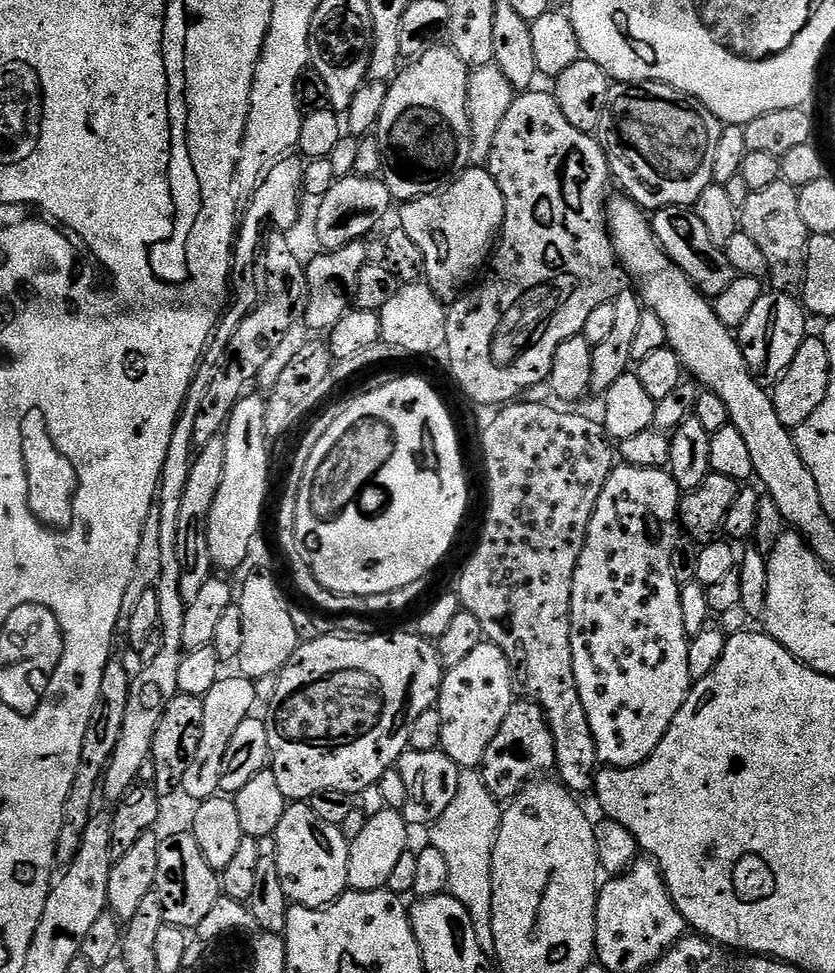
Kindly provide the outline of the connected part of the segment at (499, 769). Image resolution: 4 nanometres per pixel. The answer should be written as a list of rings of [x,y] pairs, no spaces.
[[[517,699],[498,726],[498,734],[486,746],[482,775],[492,797],[501,802],[513,800],[525,784],[551,773],[556,767],[554,734],[544,709],[532,700]]]

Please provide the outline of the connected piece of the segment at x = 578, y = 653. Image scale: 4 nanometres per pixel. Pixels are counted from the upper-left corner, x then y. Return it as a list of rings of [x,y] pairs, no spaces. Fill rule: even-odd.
[[[633,464],[613,467],[610,478],[602,490],[602,498],[598,498],[598,506],[594,510],[594,518],[590,522],[588,537],[584,543],[582,554],[578,558],[578,566],[574,570],[574,590],[572,591],[572,629],[570,630],[570,650],[574,662],[574,678],[578,682],[578,694],[582,698],[582,710],[586,710],[586,718],[590,722],[590,730],[596,739],[596,759],[601,765],[610,768],[632,768],[641,764],[662,742],[666,730],[670,730],[670,722],[682,710],[688,692],[694,683],[690,674],[690,658],[688,657],[688,641],[686,626],[682,624],[682,585],[675,578],[675,560],[678,556],[676,543],[682,537],[680,526],[680,498],[682,490],[674,482],[671,471],[662,468],[639,468]]]

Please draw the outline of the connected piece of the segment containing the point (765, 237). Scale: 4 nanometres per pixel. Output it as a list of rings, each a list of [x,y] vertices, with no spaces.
[[[780,179],[765,186],[763,190],[749,192],[746,206],[739,208],[740,228],[762,250],[762,258],[766,258],[768,267],[766,276],[773,280],[780,290],[792,290],[804,279],[804,251],[810,235],[806,222],[802,218],[802,210],[798,206],[799,191],[794,186]]]

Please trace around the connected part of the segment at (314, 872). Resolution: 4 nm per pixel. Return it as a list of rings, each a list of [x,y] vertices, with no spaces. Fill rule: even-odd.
[[[292,802],[278,822],[276,837],[276,861],[282,878],[282,890],[293,905],[302,908],[324,908],[333,904],[348,886],[348,849],[350,842],[344,837],[339,824],[331,824],[314,814],[311,803]]]

